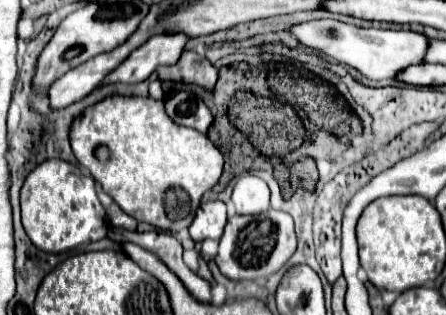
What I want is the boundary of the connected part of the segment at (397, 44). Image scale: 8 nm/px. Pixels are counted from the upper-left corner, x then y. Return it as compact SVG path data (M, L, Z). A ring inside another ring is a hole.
M332 19L322 21L308 21L302 25L290 27L292 33L310 49L322 51L330 57L334 57L340 63L346 63L354 69L358 69L368 79L384 81L384 79L396 79L400 71L404 71L410 65L422 65L424 55L428 51L430 39L426 35L404 31L404 29L360 29L354 25L346 25Z

